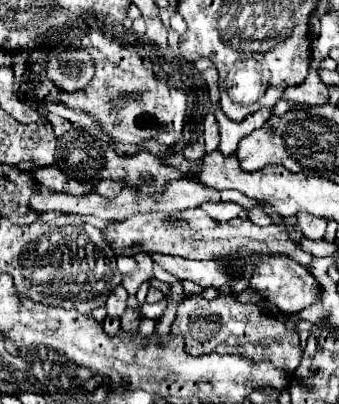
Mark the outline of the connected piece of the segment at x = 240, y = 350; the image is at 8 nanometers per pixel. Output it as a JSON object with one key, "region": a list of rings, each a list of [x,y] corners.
{"region":[[[199,295],[187,297],[179,305],[171,333],[177,333],[185,339],[185,351],[191,355],[205,355],[211,351],[235,353],[251,361],[271,361],[287,373],[293,373],[301,361],[299,335],[289,333],[283,321],[267,315],[261,307],[237,301],[235,295],[219,295],[211,301]]]}

